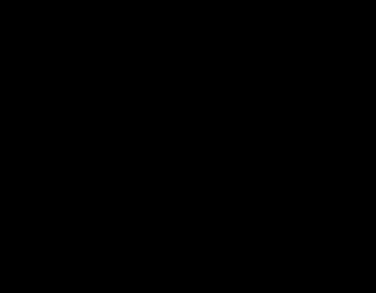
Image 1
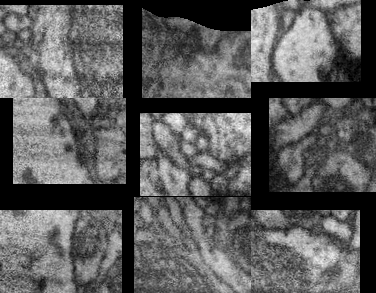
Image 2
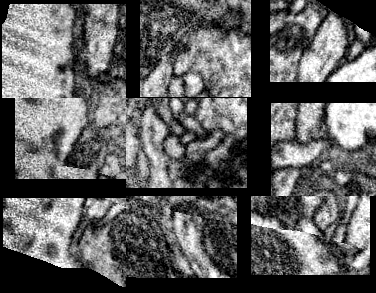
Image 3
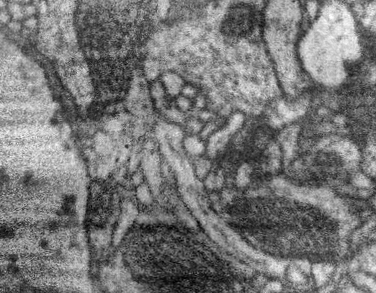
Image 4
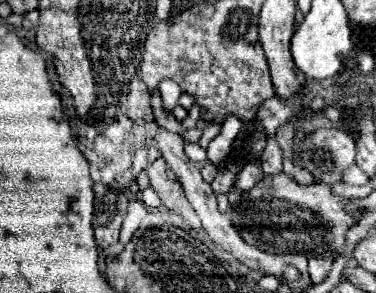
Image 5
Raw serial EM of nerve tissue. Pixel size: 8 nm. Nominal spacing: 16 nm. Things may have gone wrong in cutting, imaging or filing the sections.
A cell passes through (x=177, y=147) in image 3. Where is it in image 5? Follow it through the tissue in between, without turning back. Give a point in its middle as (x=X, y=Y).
(x=195, y=153)

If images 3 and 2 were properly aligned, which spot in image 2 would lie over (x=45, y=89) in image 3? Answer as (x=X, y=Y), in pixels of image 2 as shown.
(x=47, y=145)

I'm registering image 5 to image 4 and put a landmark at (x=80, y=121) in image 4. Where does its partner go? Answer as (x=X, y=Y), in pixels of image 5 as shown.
(x=79, y=121)

